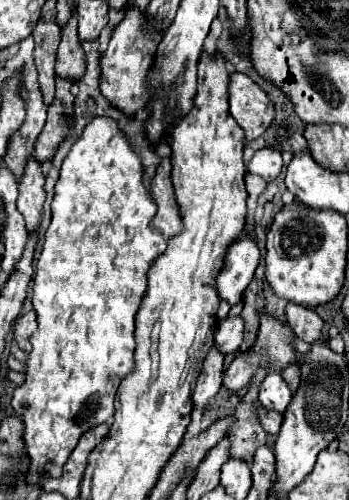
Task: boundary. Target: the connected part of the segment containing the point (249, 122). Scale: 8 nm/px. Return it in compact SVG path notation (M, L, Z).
M232 73L230 75L230 113L246 131L246 139L252 141L264 135L274 117L276 107L270 101L268 93L254 83L246 73Z

